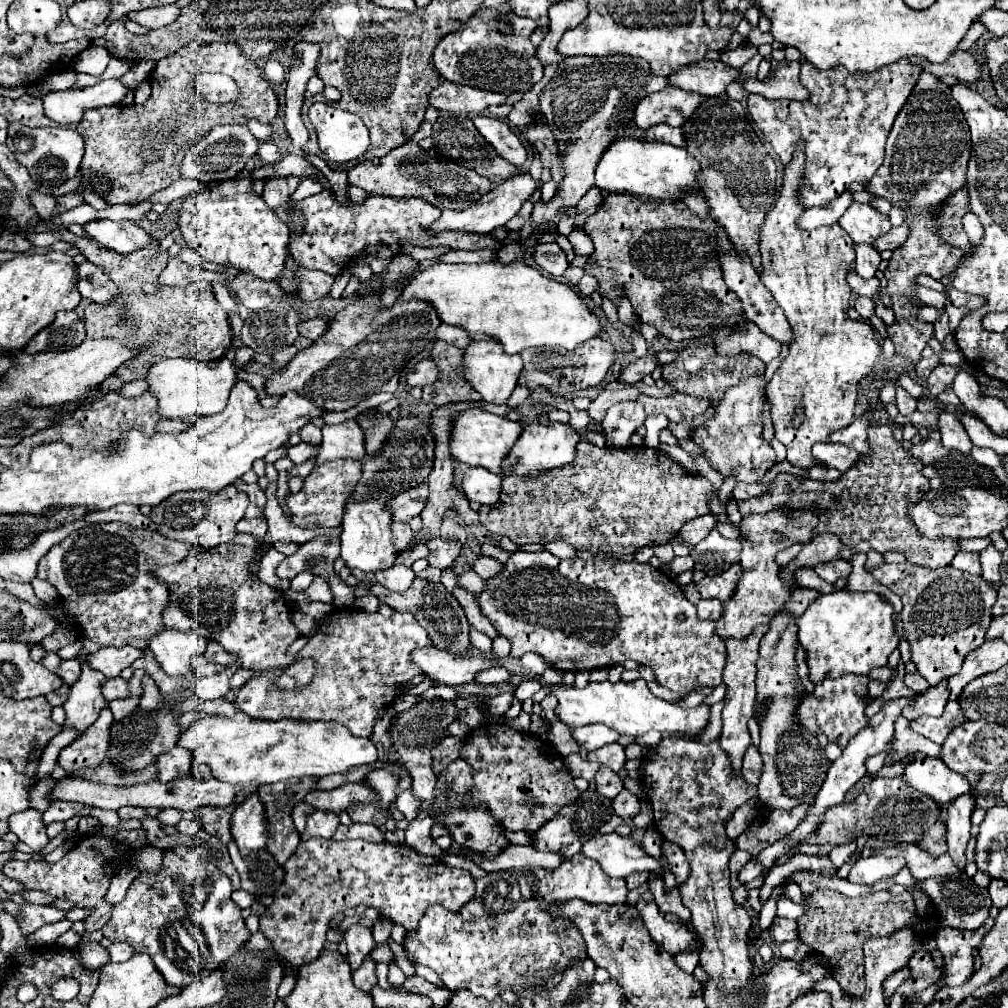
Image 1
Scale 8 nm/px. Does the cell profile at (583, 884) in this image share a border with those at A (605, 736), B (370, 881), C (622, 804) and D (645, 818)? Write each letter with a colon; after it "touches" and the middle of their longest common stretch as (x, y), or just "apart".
A: apart
B: touches (446, 908)
C: apart
D: apart

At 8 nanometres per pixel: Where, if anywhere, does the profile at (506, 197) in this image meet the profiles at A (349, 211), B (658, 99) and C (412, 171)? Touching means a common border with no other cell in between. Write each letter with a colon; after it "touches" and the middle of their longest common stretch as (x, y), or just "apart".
A: touches (450, 230)
B: apart
C: touches (467, 207)

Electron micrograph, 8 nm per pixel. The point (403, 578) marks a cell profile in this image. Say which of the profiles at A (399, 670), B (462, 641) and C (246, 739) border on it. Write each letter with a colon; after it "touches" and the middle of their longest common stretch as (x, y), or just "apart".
A: apart
B: touches (395, 591)
C: apart

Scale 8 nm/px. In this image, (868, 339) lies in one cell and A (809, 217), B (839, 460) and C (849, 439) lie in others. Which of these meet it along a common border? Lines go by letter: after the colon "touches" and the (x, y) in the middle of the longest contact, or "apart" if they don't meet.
A: touches (811, 229)
B: touches (814, 456)
C: touches (839, 429)

